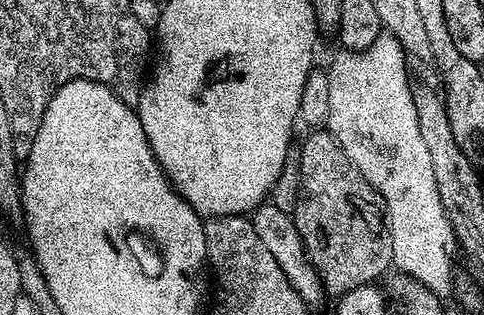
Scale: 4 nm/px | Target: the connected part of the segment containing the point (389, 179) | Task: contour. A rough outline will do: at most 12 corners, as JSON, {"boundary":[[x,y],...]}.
{"boundary":[[389,35],[328,66],[325,128],[382,196],[393,268],[446,295],[456,242]]}

